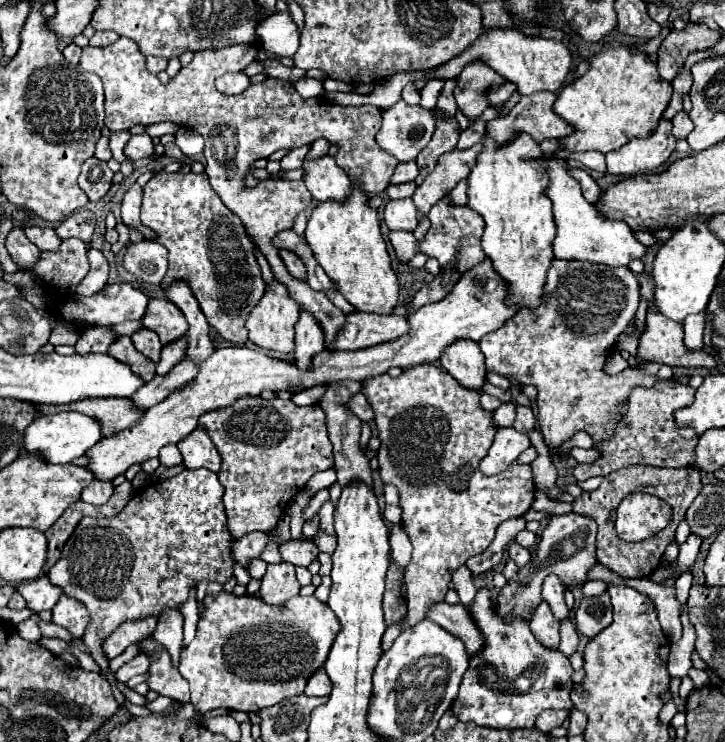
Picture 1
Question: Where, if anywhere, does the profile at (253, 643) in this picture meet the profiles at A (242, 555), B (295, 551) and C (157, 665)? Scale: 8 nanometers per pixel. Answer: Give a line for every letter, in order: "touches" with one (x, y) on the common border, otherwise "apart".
A: apart
B: apart
C: touches (186, 681)

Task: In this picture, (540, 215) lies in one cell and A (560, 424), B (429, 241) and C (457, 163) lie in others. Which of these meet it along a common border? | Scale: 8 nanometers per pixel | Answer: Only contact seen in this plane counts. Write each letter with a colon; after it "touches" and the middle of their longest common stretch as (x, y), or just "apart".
A: touches (542, 289)
B: touches (483, 228)
C: touches (475, 160)

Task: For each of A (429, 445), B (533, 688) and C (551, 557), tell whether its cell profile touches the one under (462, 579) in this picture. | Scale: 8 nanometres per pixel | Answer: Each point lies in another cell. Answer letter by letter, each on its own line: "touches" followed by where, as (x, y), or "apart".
A: touches (455, 571)
B: touches (472, 599)
C: apart

